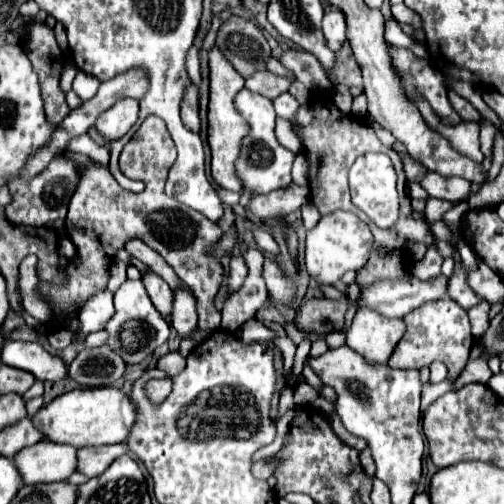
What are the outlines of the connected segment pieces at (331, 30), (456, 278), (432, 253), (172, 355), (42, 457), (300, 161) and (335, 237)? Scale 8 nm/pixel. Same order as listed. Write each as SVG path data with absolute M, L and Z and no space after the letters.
M332 10L322 20L322 30L326 36L326 42L332 50L340 50L346 42L346 18L340 10Z
M454 254L454 260L456 260L456 272L448 282L448 298L458 302L464 310L470 310L472 306L476 306L480 302L480 298L466 284L466 270L460 264L460 256L458 254Z
M432 242L432 244L428 246L426 256L424 256L420 262L414 262L414 264L412 264L412 276L420 278L420 280L438 278L438 276L442 274L442 270L440 270L440 268L442 268L442 262L444 262L444 258L442 258L442 254L438 252L436 242Z
M171 351L158 360L156 367L165 371L167 378L171 380L174 376L181 373L185 366L186 358L184 358L178 351Z
M44 438L36 446L20 450L14 462L24 484L60 482L76 472L76 448Z
M298 154L294 160L294 168L292 168L292 180L298 186L308 186L308 178L306 178L306 160Z
M350 212L328 214L328 216L320 218L320 222L316 224L314 230L308 232L306 270L308 270L310 278L314 278L318 284L338 286L338 282L342 280L342 276L348 270L358 272L366 264L366 260L370 256L370 248L372 248L372 232L370 232L368 224L364 224L360 218L356 218Z

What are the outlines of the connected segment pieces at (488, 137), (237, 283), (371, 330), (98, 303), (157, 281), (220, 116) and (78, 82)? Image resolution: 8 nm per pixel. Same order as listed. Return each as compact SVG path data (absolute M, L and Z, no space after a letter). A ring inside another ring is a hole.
M482 120L482 130L480 130L480 144L482 152L486 158L492 156L492 140L494 140L494 126L488 120Z
M234 256L230 260L230 272L228 272L228 282L226 282L226 296L232 296L234 292L238 292L244 284L248 276L248 268L242 260L242 256Z
M358 308L350 330L346 332L346 344L362 354L368 362L386 364L392 350L404 336L402 318L386 318L372 308Z
M104 288L100 294L94 294L92 298L88 298L82 304L82 308L78 312L78 316L80 316L80 334L82 336L104 328L106 320L114 314L112 300L114 300L114 294L108 288Z
M152 270L144 272L142 282L146 286L146 292L148 292L152 304L158 308L158 312L162 316L168 316L170 310L172 310L172 290L170 290L170 286L158 274L154 274Z
M218 48L210 52L210 104L208 104L208 144L212 150L212 178L218 186L240 192L242 182L236 176L236 158L240 156L240 142L248 134L248 124L240 118L240 112L234 108L234 96L244 88L244 78L226 62Z
M78 70L72 84L72 89L83 101L86 101L96 95L100 84L101 82L94 78L94 76Z

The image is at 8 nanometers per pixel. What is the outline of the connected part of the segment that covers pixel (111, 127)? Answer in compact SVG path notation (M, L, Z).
M122 98L112 108L102 112L94 124L106 144L122 138L138 120L138 100Z

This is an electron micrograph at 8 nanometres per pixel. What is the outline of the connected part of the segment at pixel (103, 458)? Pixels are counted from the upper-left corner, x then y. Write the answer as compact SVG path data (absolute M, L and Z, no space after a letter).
M112 444L112 446L88 446L78 450L78 472L94 478L100 476L114 458L128 454L128 444Z

